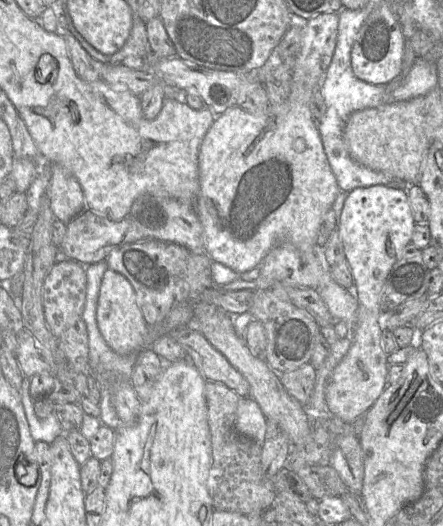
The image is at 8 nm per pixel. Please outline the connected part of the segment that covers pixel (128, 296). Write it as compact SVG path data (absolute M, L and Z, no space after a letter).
M109 268L103 275L99 289L96 321L105 342L116 354L126 356L146 348L148 326L137 305L135 291L122 274Z

